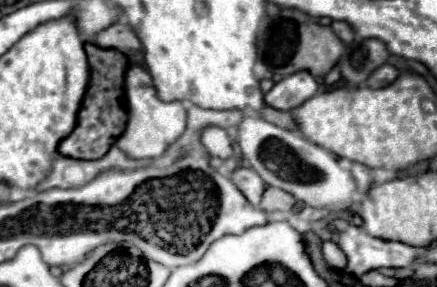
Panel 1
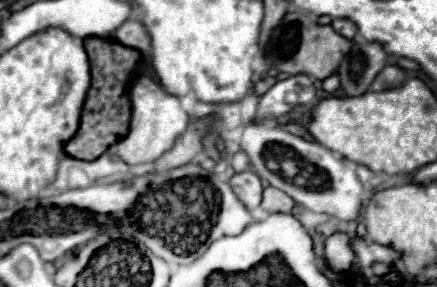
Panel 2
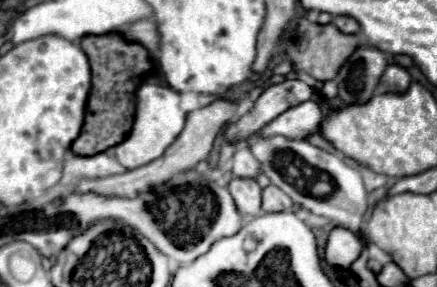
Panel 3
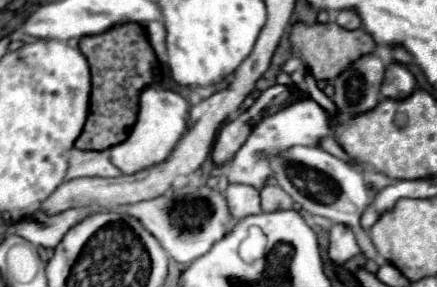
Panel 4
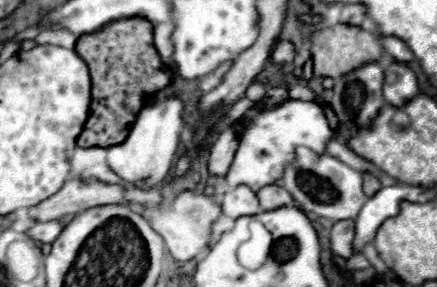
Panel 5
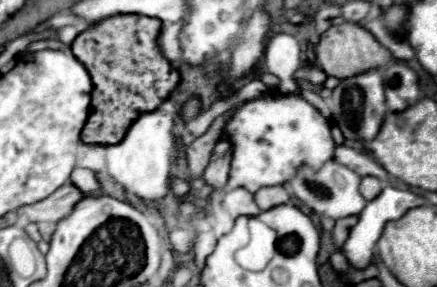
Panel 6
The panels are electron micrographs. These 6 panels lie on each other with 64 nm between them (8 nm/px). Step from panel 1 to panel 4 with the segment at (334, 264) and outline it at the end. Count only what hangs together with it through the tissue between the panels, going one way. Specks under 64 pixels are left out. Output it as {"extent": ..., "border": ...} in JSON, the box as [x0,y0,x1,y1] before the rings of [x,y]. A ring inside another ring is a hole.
{"extent":[328,224,360,264],"border":[[[346,224],[332,226],[328,254],[336,264],[344,264],[352,256],[360,254],[360,246],[356,244],[356,238],[354,238],[354,232],[350,226],[346,226]]]}

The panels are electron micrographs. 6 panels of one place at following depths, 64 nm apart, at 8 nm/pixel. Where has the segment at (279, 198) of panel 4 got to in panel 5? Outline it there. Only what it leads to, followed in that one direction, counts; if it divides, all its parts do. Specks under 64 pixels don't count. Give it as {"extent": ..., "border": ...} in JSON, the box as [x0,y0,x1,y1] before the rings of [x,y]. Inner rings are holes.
{"extent":[256,184,294,210],"border":[[[270,184],[270,186],[264,186],[256,192],[258,200],[260,200],[260,208],[262,210],[276,210],[280,206],[292,206],[294,200],[290,196],[290,192],[278,184]]]}

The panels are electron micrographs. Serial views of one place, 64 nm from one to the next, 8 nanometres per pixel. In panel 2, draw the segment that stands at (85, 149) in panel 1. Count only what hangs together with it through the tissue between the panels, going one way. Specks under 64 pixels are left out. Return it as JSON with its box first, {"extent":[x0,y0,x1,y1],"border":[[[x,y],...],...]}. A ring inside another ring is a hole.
{"extent":[66,38,140,160],"border":[[[86,38],[84,48],[90,58],[92,68],[92,86],[88,90],[88,98],[84,102],[82,122],[76,136],[66,144],[66,154],[80,160],[96,160],[102,156],[114,142],[128,134],[130,124],[130,86],[138,76],[138,60],[140,52],[136,48],[122,46],[112,38]]]}

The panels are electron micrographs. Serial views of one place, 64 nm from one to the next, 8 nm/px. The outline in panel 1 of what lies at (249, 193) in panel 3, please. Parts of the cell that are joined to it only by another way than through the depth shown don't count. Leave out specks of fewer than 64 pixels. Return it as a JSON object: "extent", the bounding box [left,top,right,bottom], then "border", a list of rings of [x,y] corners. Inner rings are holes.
{"extent":[232,168,266,206],"border":[[[236,168],[234,174],[232,174],[232,182],[234,186],[246,196],[246,200],[252,204],[252,206],[258,206],[260,204],[260,198],[264,194],[264,188],[266,184],[260,180],[258,172],[254,172],[252,168]]]}

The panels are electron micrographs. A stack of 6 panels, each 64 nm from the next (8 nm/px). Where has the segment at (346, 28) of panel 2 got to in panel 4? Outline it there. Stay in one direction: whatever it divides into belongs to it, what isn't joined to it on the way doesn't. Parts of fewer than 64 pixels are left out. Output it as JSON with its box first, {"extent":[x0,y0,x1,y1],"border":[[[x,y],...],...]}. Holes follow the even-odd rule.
{"extent":[336,10,362,30],"border":[[[340,10],[336,22],[342,26],[342,28],[348,28],[348,30],[356,30],[362,26],[362,20],[360,16],[354,12],[354,10]]]}

